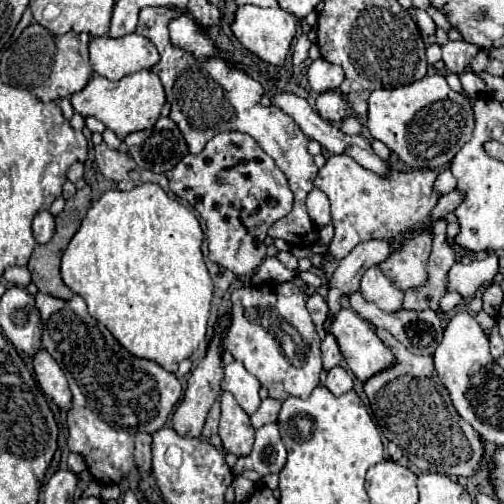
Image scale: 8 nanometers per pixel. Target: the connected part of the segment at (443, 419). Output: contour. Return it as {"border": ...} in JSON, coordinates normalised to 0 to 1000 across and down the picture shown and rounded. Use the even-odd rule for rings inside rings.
{"border":[[[748,653],[748,665],[788,708],[784,728],[756,736],[724,756],[724,780],[736,800],[736,815],[764,867],[780,875],[835,935],[903,946],[942,942],[962,899],[958,879],[946,855],[903,815],[891,780],[875,768],[859,712],[819,704],[776,661],[760,653]]]}

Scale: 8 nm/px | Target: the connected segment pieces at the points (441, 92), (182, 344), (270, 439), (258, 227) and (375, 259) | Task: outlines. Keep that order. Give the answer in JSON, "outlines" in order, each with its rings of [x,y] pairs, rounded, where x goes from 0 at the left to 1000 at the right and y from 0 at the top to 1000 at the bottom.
{"outlines":[[[[875,145],[843,149],[839,157],[792,177],[748,177],[732,192],[732,264],[740,276],[760,280],[819,335],[883,335],[907,300],[915,300],[915,292],[935,276],[938,244],[935,196],[919,185],[895,181]]],[[[284,363],[284,367],[272,367],[264,379],[208,379],[200,387],[196,399],[188,399],[157,458],[149,462],[149,470],[141,474],[141,482],[133,486],[129,502],[125,502],[125,514],[121,514],[121,546],[125,546],[125,558],[129,565],[161,585],[173,601],[173,617],[185,633],[192,633],[196,641],[204,641],[220,661],[224,669],[260,700],[260,704],[272,704],[280,712],[300,712],[308,716],[312,724],[327,728],[331,736],[347,740],[351,736],[351,724],[371,712],[391,688],[395,681],[407,673],[407,657],[411,657],[411,633],[415,633],[415,609],[419,609],[419,581],[423,581],[423,558],[415,550],[415,538],[407,530],[407,518],[403,518],[403,502],[399,502],[399,478],[403,478],[403,458],[399,458],[399,446],[391,438],[391,431],[383,417],[363,411],[355,399],[331,391],[331,383],[308,367],[308,363]]],[[[546,839],[522,843],[518,851],[506,855],[502,895],[470,911],[462,927],[462,946],[470,950],[490,931],[510,935],[514,942],[554,938],[565,923],[565,911],[569,911],[569,895],[554,867],[554,847]]],[[[450,260],[427,268],[399,304],[367,308],[343,335],[335,355],[335,375],[367,395],[407,438],[411,478],[415,478],[415,514],[431,526],[462,538],[466,546],[502,546],[502,538],[526,514],[526,482],[530,454],[558,431],[565,431],[581,411],[581,383],[569,367],[562,339],[546,327],[546,319],[510,288],[510,280],[474,260]]],[[[784,474],[780,482],[772,478],[724,478],[712,482],[685,514],[673,518],[665,542],[653,554],[653,581],[649,581],[649,605],[653,605],[653,625],[649,633],[665,633],[665,621],[677,613],[673,597],[681,585],[696,585],[704,577],[712,577],[712,558],[716,546],[740,530],[744,522],[756,522],[760,514],[768,514],[776,506],[780,494],[792,494],[800,474]]]]}

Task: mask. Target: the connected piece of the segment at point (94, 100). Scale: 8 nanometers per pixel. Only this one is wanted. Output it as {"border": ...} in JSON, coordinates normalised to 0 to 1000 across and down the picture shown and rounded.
{"border":[[[292,137],[260,145],[260,149],[248,149],[244,157],[228,161],[228,165],[208,157],[208,153],[200,153],[200,149],[185,149],[165,181],[141,188],[141,208],[145,208],[149,224],[157,224],[165,232],[181,228],[181,232],[196,236],[240,280],[256,264],[304,252],[304,244],[312,244],[312,236],[315,236],[323,204],[327,204],[323,169],[319,169],[315,153],[304,141],[292,141]]]}

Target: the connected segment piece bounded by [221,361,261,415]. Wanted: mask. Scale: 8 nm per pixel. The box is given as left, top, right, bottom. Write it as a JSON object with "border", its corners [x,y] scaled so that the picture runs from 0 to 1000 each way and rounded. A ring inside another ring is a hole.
{"border":[[[462,716],[462,720],[446,724],[442,732],[446,732],[446,752],[442,752],[438,768],[466,784],[470,800],[478,804],[478,812],[490,823],[502,823],[518,804],[514,756],[474,716]]]}

